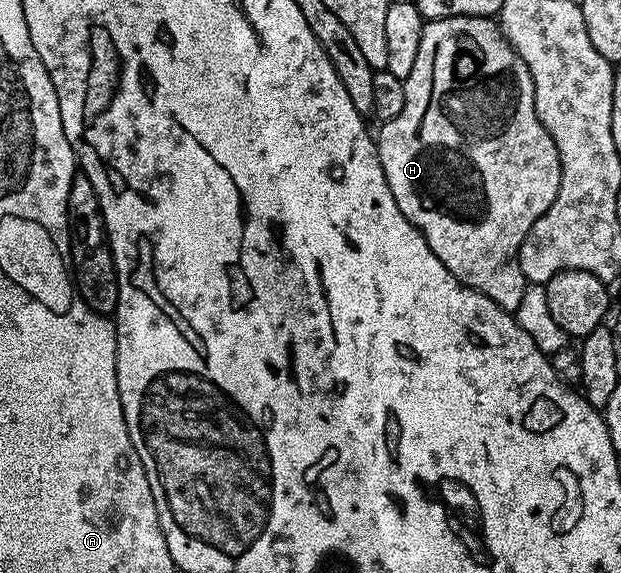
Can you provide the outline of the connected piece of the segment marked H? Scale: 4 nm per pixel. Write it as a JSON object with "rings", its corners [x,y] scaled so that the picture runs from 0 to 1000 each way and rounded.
{"rings":[[[733,28],[731,31],[705,31],[686,37],[681,63],[675,70],[675,98],[668,98],[668,113],[662,119],[662,133],[651,140],[652,173],[649,195],[636,202],[636,209],[612,215],[605,229],[604,246],[610,279],[617,286],[617,307],[623,307],[623,328],[630,328],[630,342],[636,342],[636,356],[643,356],[643,370],[671,394],[671,403],[688,419],[694,440],[707,447],[707,454],[749,499],[770,506],[775,513],[804,531],[810,539],[829,545],[845,515],[847,489],[839,462],[829,454],[839,436],[845,415],[855,398],[894,356],[894,342],[900,342],[903,319],[903,281],[894,258],[894,244],[874,223],[868,202],[862,195],[862,147],[849,112],[823,84],[823,77],[807,59],[805,44],[794,31],[767,31],[765,28]]]}

